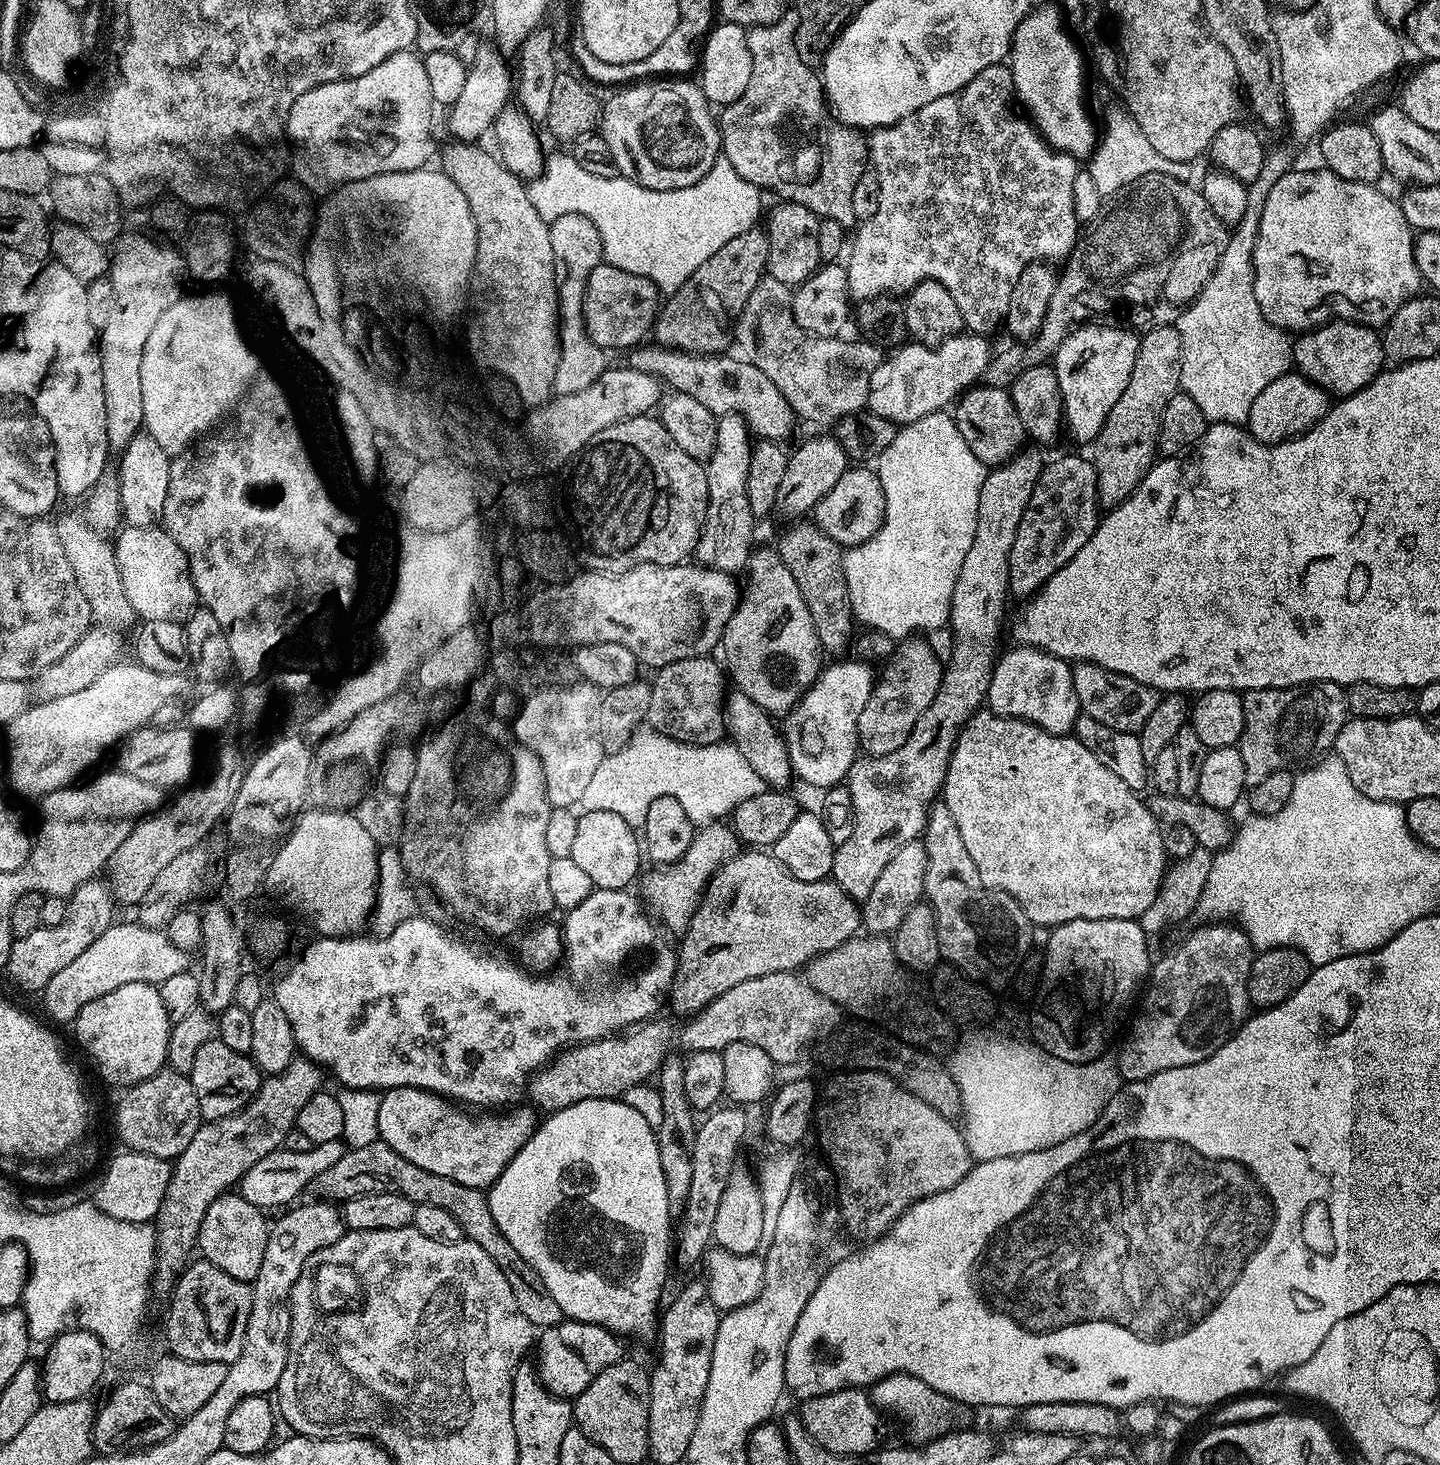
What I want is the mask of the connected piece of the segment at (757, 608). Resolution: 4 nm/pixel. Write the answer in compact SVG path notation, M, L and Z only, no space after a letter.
M775 547L759 548L748 553L746 569L748 589L746 587L743 589L740 603L724 631L722 660L731 683L733 680L736 683L733 685L738 686L739 691L745 692L750 699L758 702L758 706L762 706L762 710L770 714L777 714L776 712L787 714L819 678L822 671L822 663L820 664L822 645L814 630L814 618L810 618L806 598L802 598L802 590L798 590L798 582L794 574L786 570Z

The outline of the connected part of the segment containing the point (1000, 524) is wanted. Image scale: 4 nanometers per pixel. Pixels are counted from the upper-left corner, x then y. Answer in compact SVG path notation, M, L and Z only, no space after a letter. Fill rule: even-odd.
M1028 446L1011 456L1004 464L997 464L985 475L982 490L978 494L978 522L974 530L974 542L970 542L970 550L966 550L966 558L962 558L962 570L958 570L958 582L954 582L954 598L950 629L956 639L952 648L952 661L947 661L942 672L940 689L916 723L913 732L905 744L898 746L885 756L865 755L852 763L848 771L846 783L850 790L850 798L854 798L854 834L846 838L846 842L836 845L834 866L831 879L842 886L845 894L857 902L863 902L870 894L874 882L886 870L890 858L906 846L906 842L921 839L924 825L928 822L928 809L941 795L946 770L950 766L952 751L960 729L968 723L968 719L985 707L988 699L988 687L992 677L992 668L998 659L996 639L1000 636L1000 627L1004 624L1004 607L1010 601L1008 591L1008 575L1010 574L1010 546L1014 546L1014 534L1018 534L1018 522L1022 522L1022 514L1026 514L1026 506L1030 502L1030 494L1034 494L1034 486L1042 474L1046 460L1040 457L1041 449Z

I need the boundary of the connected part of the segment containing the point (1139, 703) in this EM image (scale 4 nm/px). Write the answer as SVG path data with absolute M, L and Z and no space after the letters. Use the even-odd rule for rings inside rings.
M1077 663L1072 668L1074 690L1078 695L1083 715L1094 718L1104 726L1122 733L1139 733L1146 724L1150 715L1157 709L1160 694L1136 679L1108 671L1092 663Z

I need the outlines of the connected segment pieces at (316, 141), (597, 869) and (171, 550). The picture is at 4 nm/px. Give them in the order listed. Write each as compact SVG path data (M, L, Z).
M412 50L390 54L386 62L374 66L374 70L366 70L366 74L358 78L326 82L306 90L306 94L290 106L288 115L286 135L294 145L290 164L294 172L296 168L295 179L309 193L332 194L345 184L374 178L378 174L425 167L432 156L432 108L430 77L423 59Z
M588 812L581 819L574 859L589 876L593 889L615 892L631 889L636 875L638 875L637 880L641 875L640 856L642 860L641 837L637 829L626 822L626 818L618 818L618 814L609 812Z
M160 526L125 527L123 531L114 542L116 561L137 617L141 621L186 622L197 611L198 597L182 546L178 546L172 535Z

